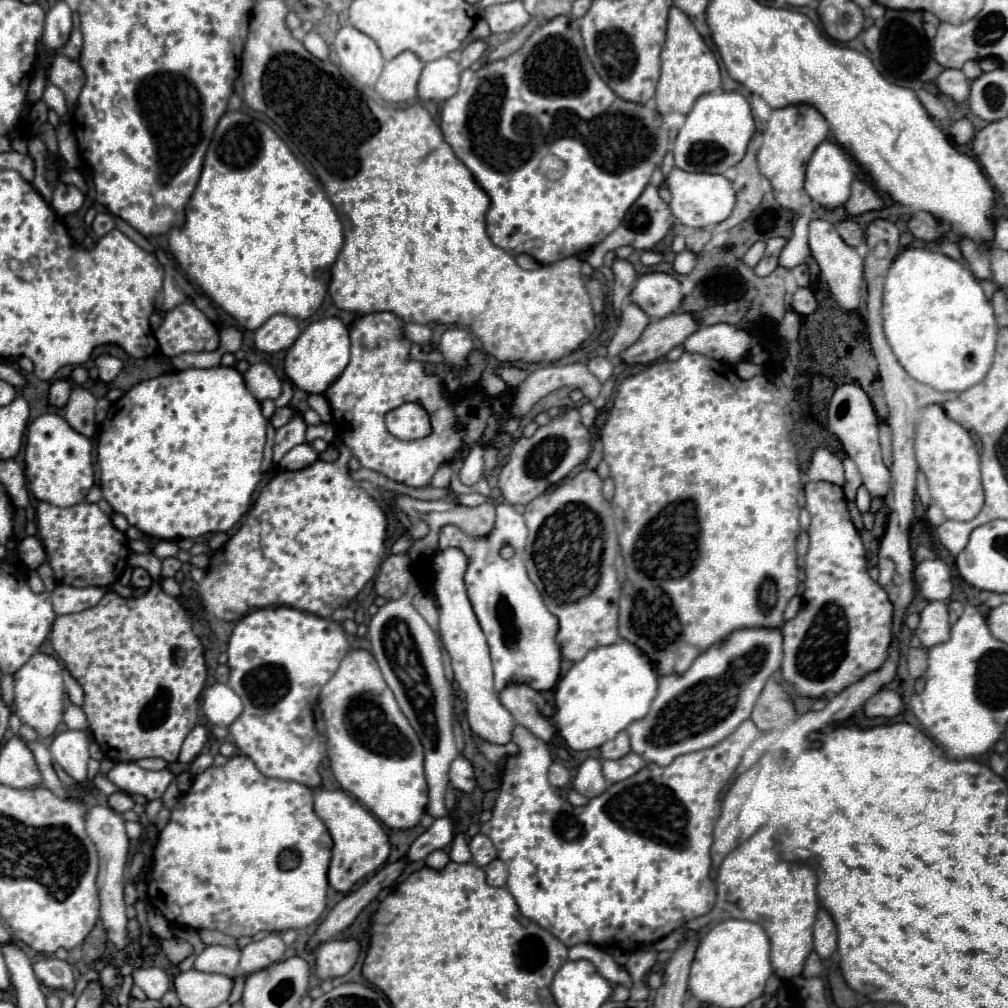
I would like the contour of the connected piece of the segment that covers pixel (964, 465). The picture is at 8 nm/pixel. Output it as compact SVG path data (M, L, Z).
M928 404L922 410L920 422L916 426L916 462L924 472L930 488L930 498L942 508L944 516L950 520L968 522L984 506L984 488L980 478L980 454L972 434L958 422L950 420L942 404Z

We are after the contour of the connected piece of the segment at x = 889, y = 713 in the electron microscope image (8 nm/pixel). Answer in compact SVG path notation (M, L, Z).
M880 690L876 692L868 702L866 702L866 716L874 718L874 716L886 716L892 718L896 714L900 714L904 710L904 702L902 698L892 692L892 690Z

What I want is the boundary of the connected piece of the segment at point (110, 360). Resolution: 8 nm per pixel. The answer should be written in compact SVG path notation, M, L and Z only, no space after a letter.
M104 354L104 356L96 358L96 368L98 368L98 374L100 374L102 382L112 382L122 368L122 360Z

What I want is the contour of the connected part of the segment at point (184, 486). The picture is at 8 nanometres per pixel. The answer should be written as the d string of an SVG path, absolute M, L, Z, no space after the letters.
M216 366L216 368L190 368L182 372L168 372L164 376L144 380L136 384L132 390L128 390L118 402L114 402L108 410L108 416L102 422L100 438L98 438L98 448L96 448L96 462L100 468L100 488L106 498L106 502L112 506L114 512L126 516L126 520L136 526L140 532L146 536L162 538L162 540L180 540L180 538L198 538L208 532L228 532L236 526L236 522L242 518L242 514L248 510L250 496L254 494L262 472L262 450L266 442L266 418L262 416L260 402L248 392L242 374L236 368L226 368L226 366Z

